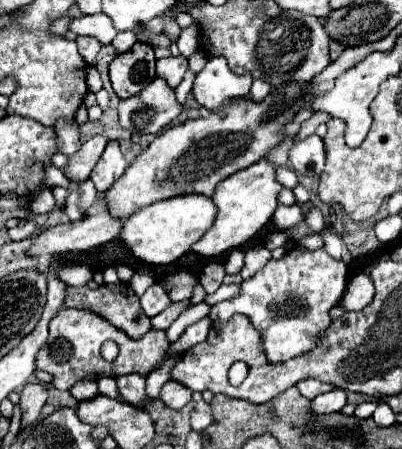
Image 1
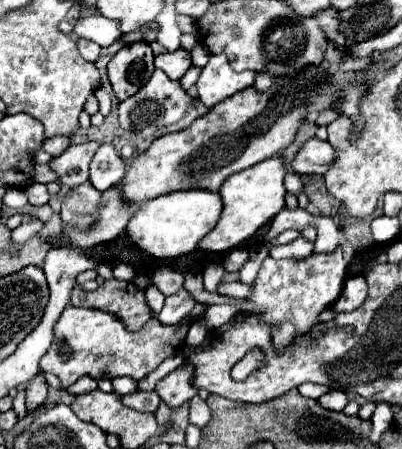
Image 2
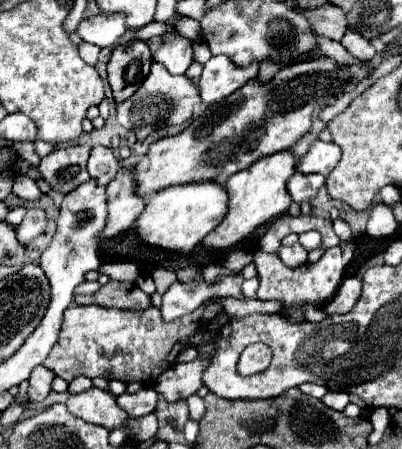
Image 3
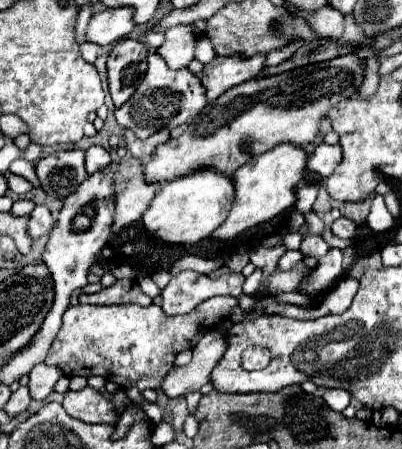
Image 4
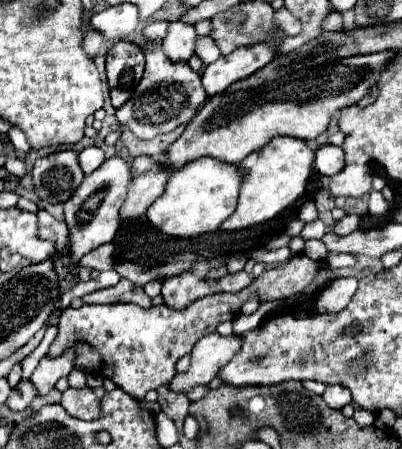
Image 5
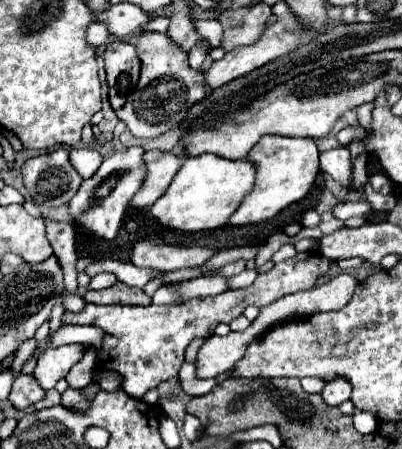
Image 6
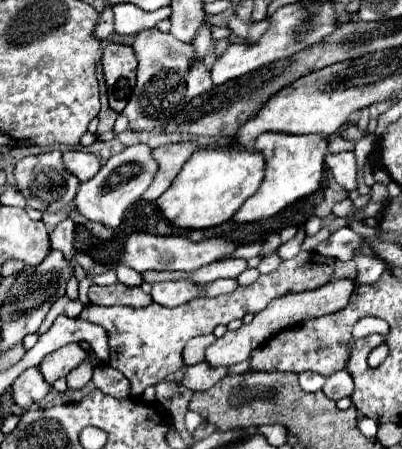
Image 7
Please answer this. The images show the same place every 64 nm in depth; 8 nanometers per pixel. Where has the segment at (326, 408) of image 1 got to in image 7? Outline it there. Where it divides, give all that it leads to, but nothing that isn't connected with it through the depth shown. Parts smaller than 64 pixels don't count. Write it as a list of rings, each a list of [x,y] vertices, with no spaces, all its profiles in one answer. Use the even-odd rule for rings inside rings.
[[[344,370],[334,372],[332,376],[328,376],[322,392],[330,398],[330,400],[340,400],[344,396],[352,394],[352,376]]]

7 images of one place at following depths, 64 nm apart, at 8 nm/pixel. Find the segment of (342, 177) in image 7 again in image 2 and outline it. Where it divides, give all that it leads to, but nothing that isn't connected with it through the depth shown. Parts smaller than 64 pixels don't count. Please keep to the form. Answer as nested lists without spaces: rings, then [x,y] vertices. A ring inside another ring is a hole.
[[[312,138],[296,154],[296,158],[292,162],[292,170],[298,174],[304,174],[304,176],[308,176],[308,174],[322,176],[328,168],[332,168],[334,160],[336,160],[336,150],[332,148],[332,144]]]

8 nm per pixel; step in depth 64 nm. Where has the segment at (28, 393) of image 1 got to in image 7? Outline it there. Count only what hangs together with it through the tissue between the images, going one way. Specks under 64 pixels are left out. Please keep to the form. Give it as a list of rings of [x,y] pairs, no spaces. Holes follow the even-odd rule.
[[[66,344],[62,348],[58,348],[56,352],[48,354],[42,364],[40,370],[44,374],[44,378],[54,384],[58,378],[68,376],[70,370],[74,370],[76,366],[80,366],[82,362],[90,362],[90,364],[98,364],[98,356],[92,350],[84,350],[80,348],[80,344]]]

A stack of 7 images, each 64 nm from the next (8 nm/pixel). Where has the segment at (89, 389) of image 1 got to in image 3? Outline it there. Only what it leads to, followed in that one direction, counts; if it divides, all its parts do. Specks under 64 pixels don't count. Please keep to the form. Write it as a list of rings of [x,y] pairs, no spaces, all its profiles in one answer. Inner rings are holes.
[[[78,376],[78,378],[74,378],[74,380],[70,382],[68,392],[70,392],[70,394],[78,394],[78,392],[84,392],[84,390],[88,390],[88,388],[92,388],[92,380],[86,378],[86,376]]]

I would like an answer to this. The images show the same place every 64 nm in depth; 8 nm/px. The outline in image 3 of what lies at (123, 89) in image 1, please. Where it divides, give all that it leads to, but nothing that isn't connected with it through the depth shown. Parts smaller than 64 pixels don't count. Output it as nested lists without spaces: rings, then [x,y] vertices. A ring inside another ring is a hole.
[[[130,40],[112,50],[112,58],[108,62],[108,82],[116,104],[122,104],[140,88],[150,72],[150,64],[152,54],[146,42]]]

